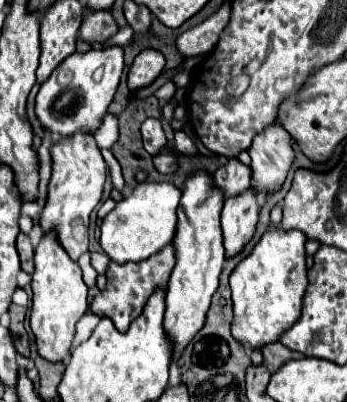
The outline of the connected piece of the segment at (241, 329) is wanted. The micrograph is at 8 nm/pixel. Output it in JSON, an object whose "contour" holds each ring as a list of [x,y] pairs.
{"contour":[[[268,226],[254,250],[230,274],[234,324],[232,336],[238,342],[248,342],[260,348],[276,342],[278,336],[300,316],[302,296],[308,286],[306,266],[306,234],[300,230],[284,230],[282,226]]]}

